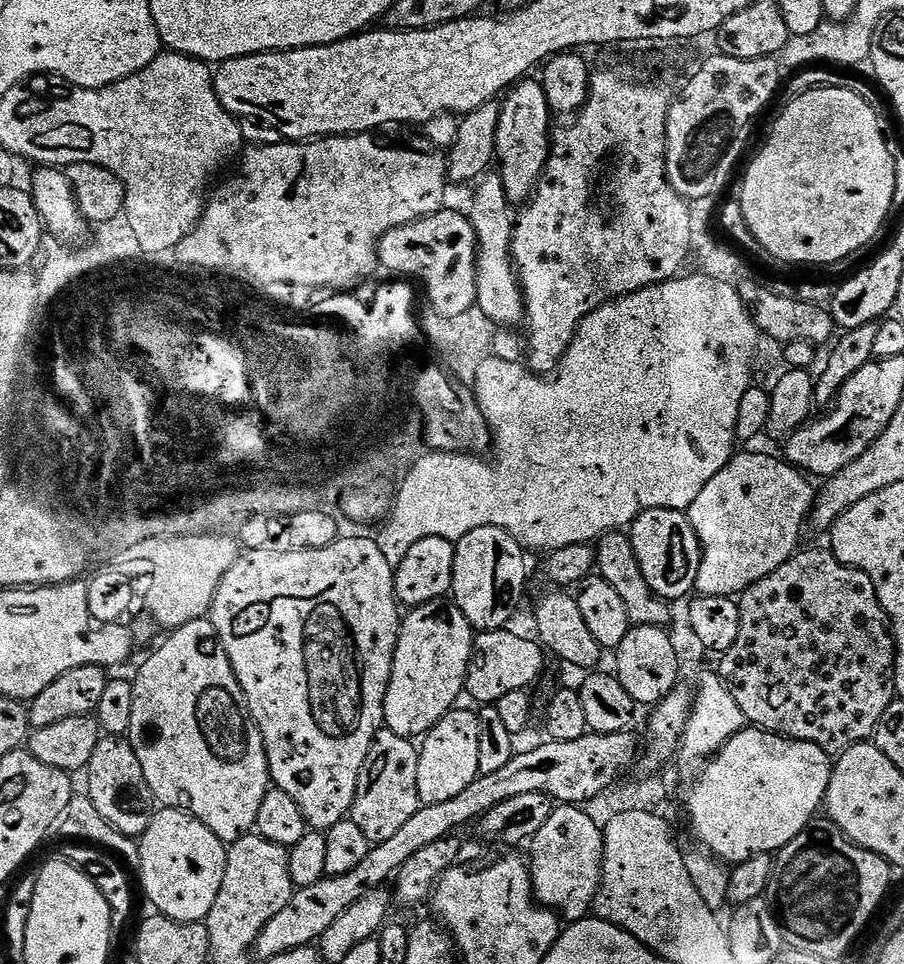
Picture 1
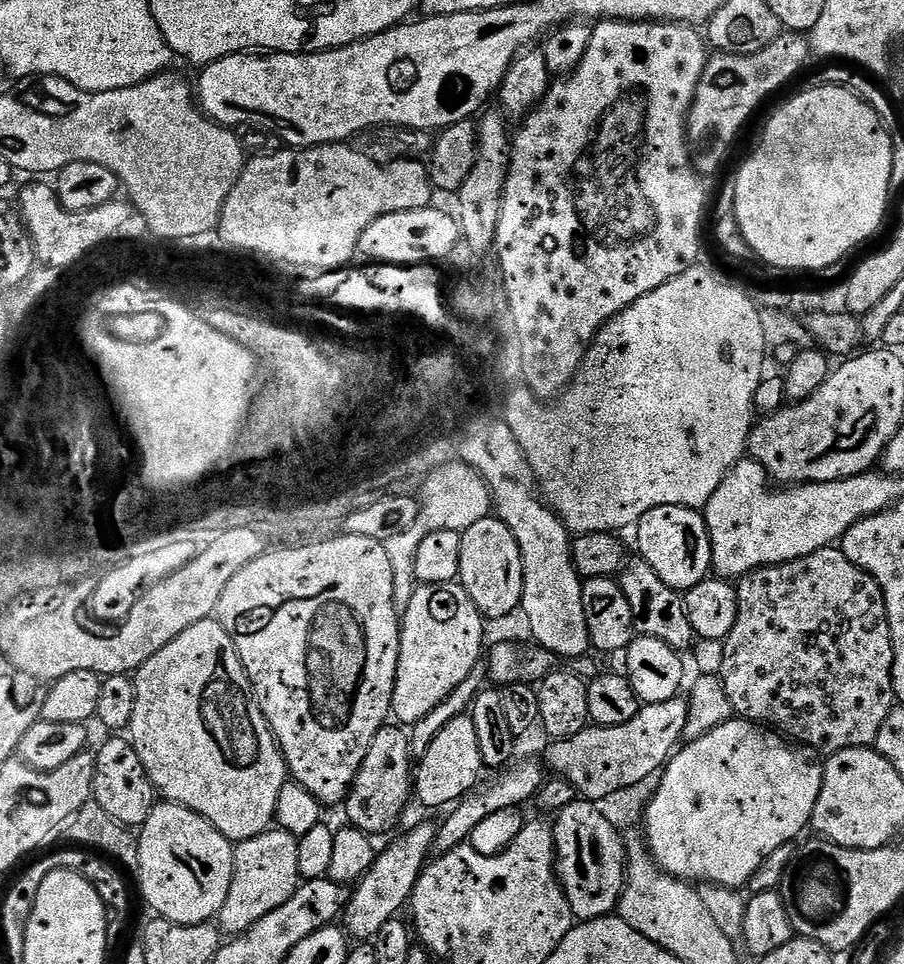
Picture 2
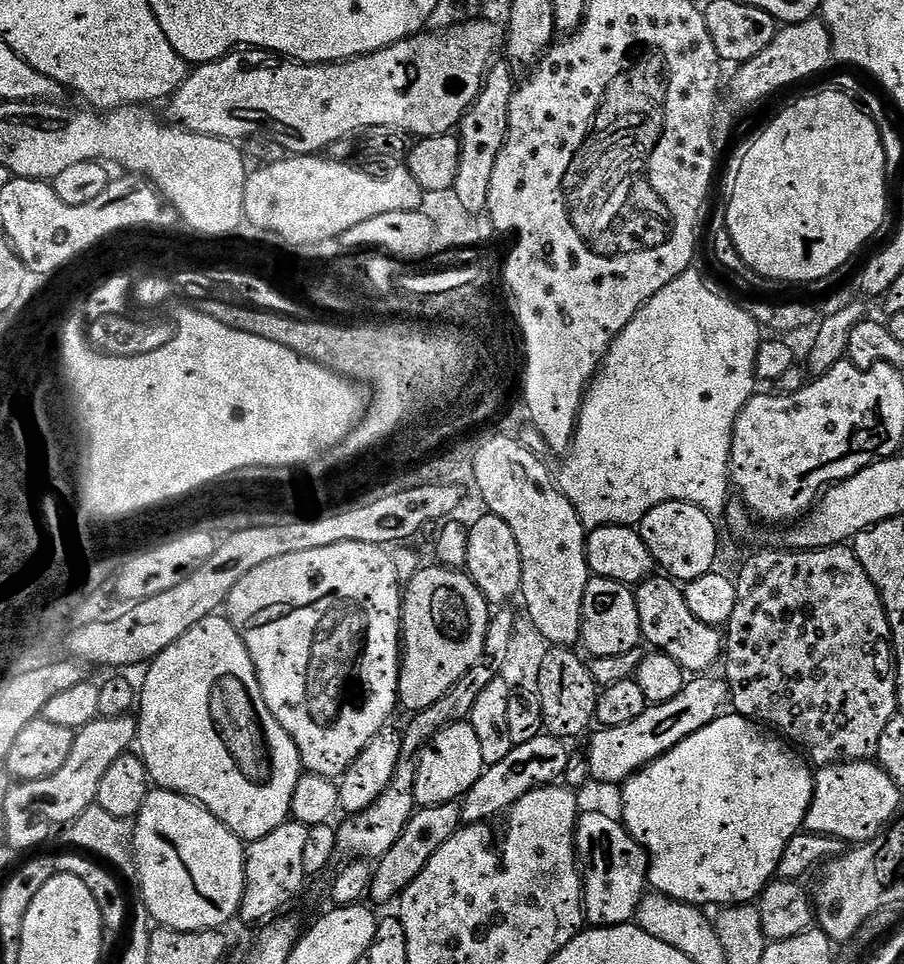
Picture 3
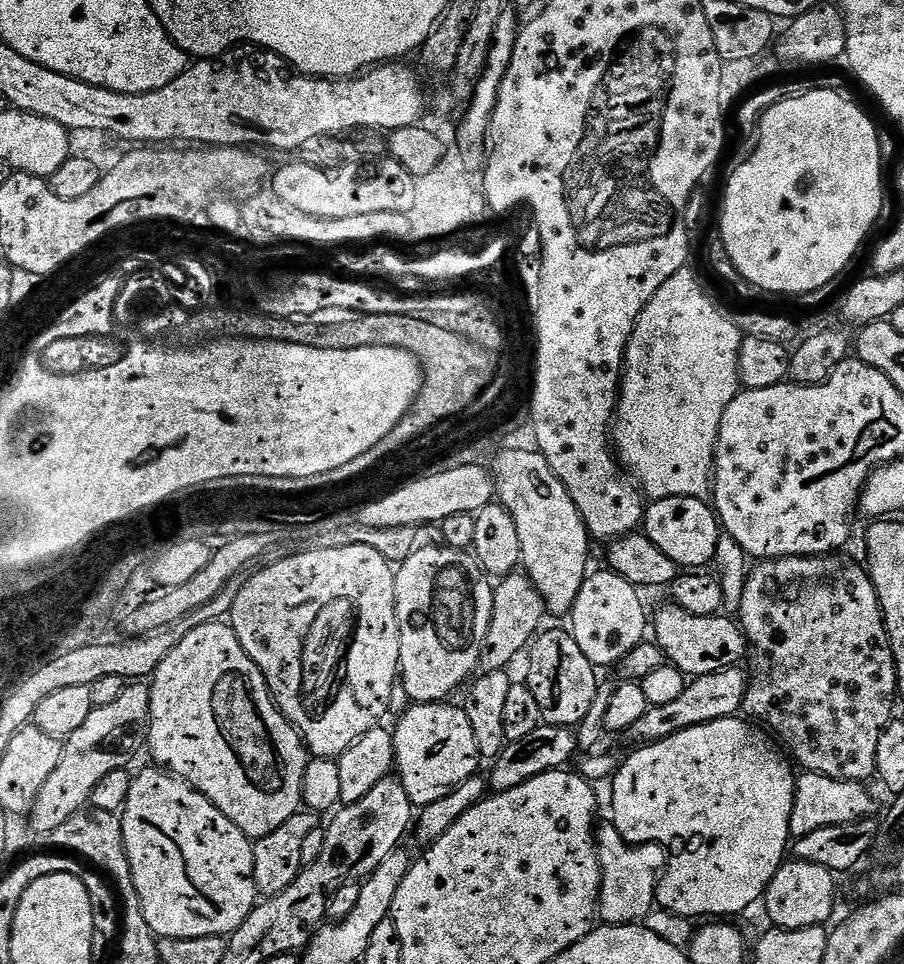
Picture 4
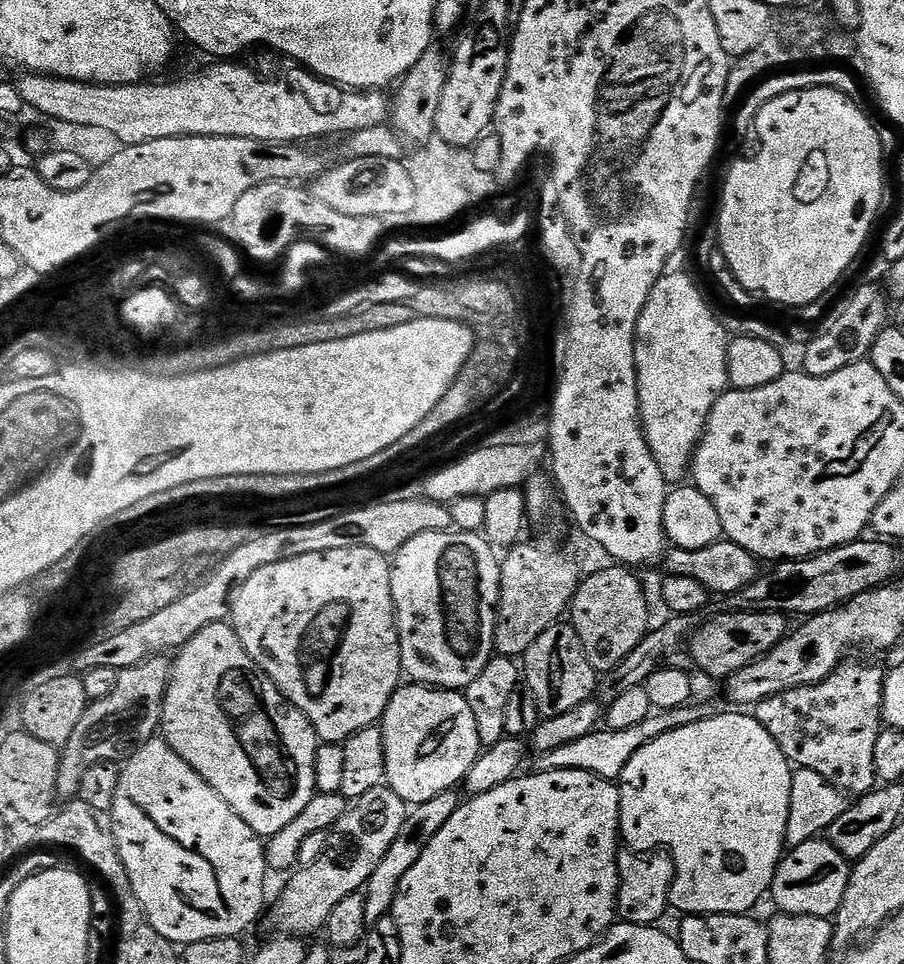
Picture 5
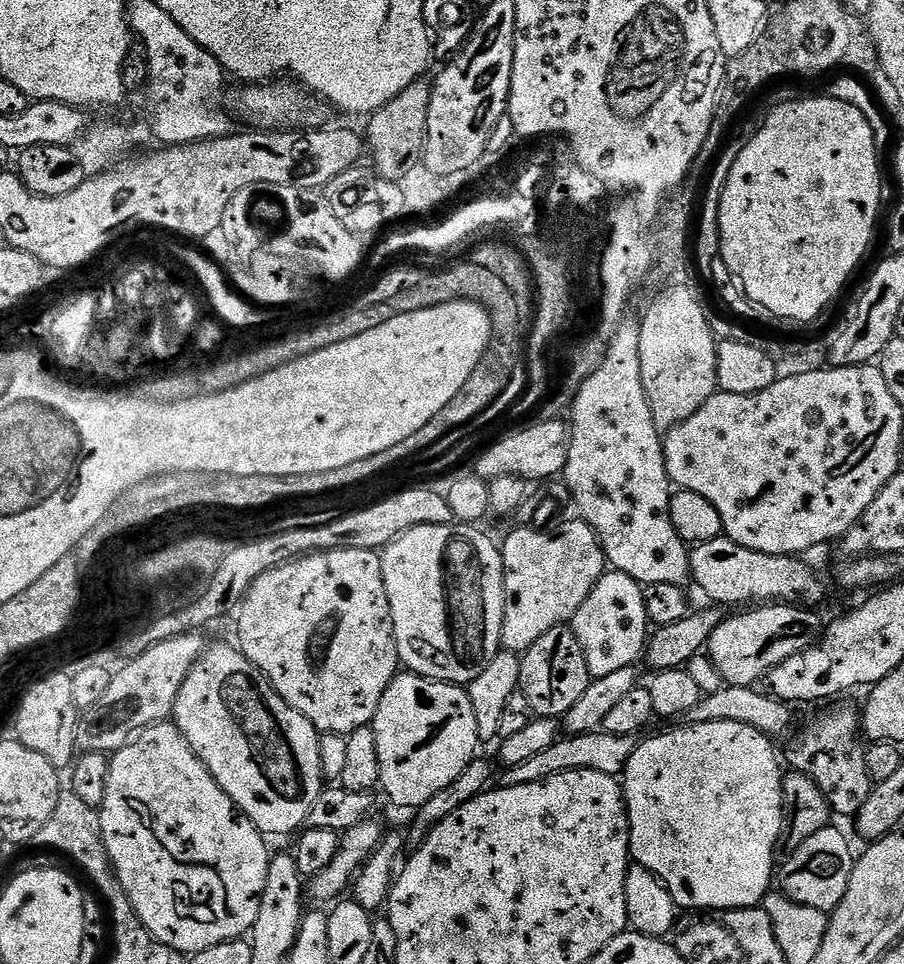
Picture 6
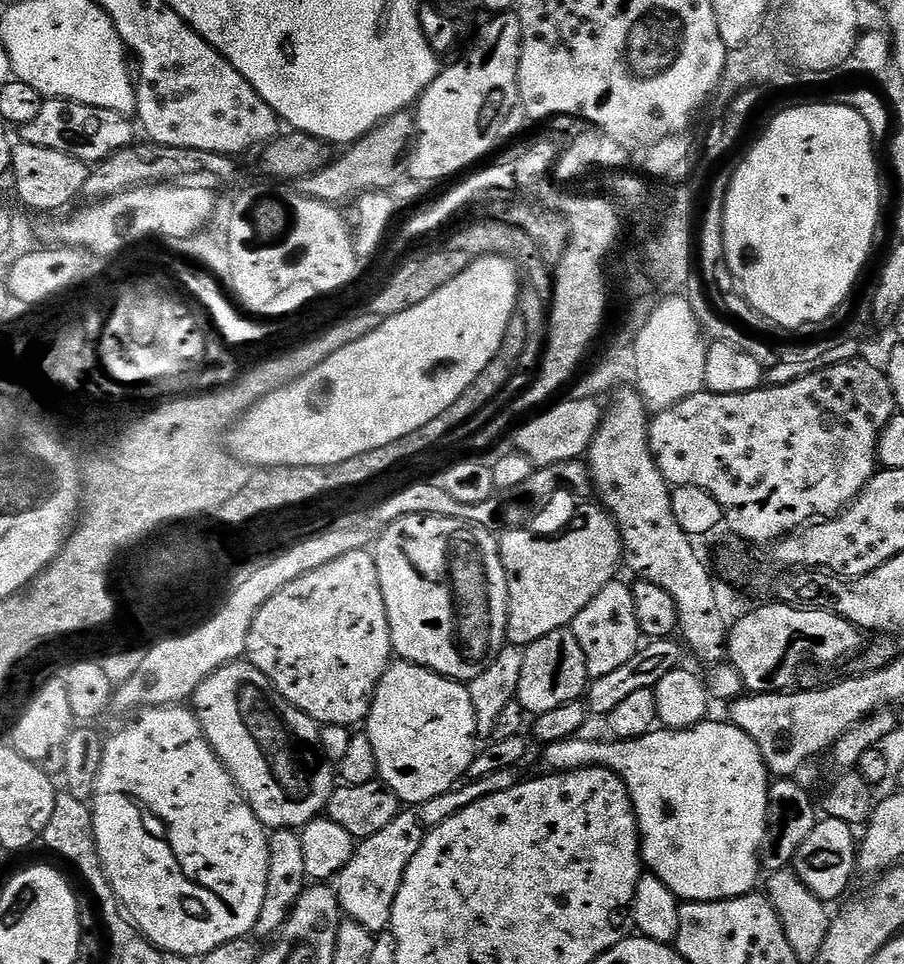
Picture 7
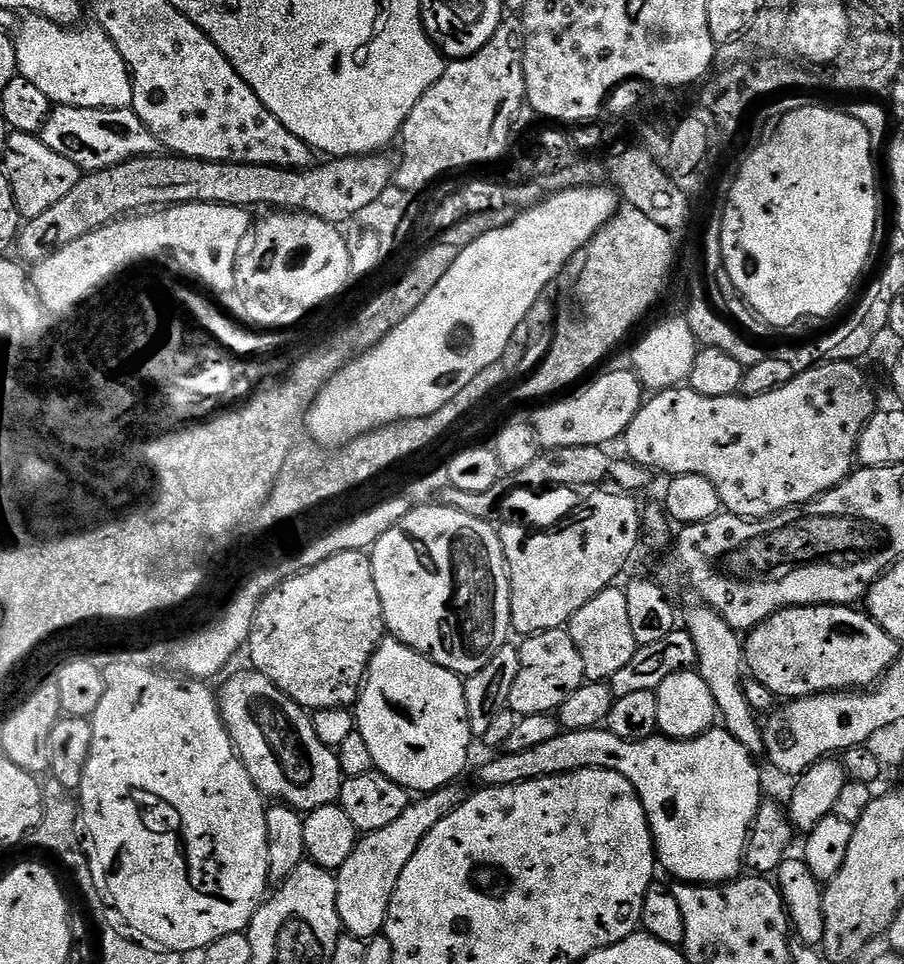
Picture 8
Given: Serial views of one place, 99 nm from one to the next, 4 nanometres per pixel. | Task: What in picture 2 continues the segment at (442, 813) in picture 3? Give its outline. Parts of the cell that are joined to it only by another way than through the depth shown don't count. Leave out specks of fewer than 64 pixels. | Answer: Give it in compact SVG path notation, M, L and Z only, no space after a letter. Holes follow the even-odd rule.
M435 823L416 824L409 832L402 833L385 852L383 849L377 855L370 871L355 885L342 916L343 927L353 941L375 941L378 930L382 930L386 922L397 919L403 908L405 911L411 901L414 886L429 863L428 851L431 853L435 849L437 829Z

